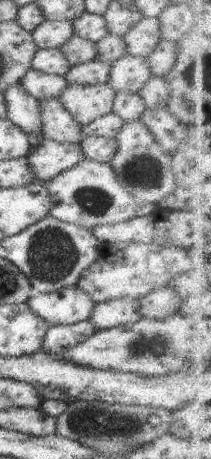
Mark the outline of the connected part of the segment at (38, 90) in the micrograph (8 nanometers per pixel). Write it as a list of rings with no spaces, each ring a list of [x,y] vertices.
[[[30,69],[21,80],[24,90],[36,100],[48,100],[48,98],[60,98],[67,82],[63,76],[45,73]]]

